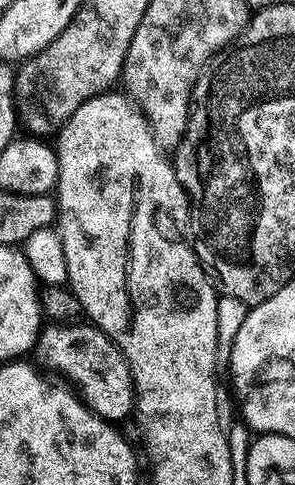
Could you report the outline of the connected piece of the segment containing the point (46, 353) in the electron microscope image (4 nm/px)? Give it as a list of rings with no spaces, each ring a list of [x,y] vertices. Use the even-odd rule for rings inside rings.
[[[51,322],[40,331],[33,356],[44,369],[56,372],[64,381],[72,380],[74,391],[91,411],[105,420],[120,422],[132,415],[135,390],[131,382],[131,368],[119,353],[119,347],[90,322]]]

